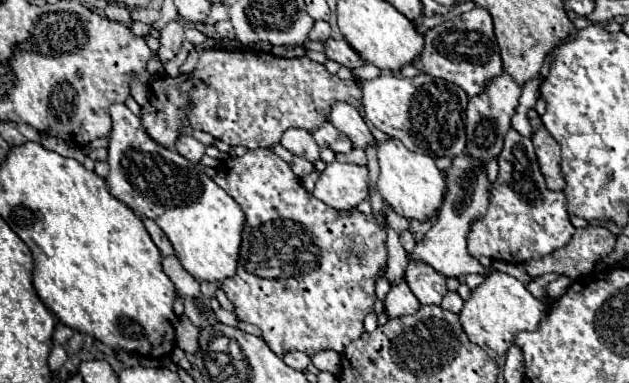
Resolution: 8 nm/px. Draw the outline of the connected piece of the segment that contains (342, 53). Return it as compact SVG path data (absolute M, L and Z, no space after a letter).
M327 39L325 41L325 55L331 59L331 61L337 61L339 65L343 67L349 67L349 69L355 69L355 67L361 67L365 65L365 61L351 49L351 45L343 39Z

